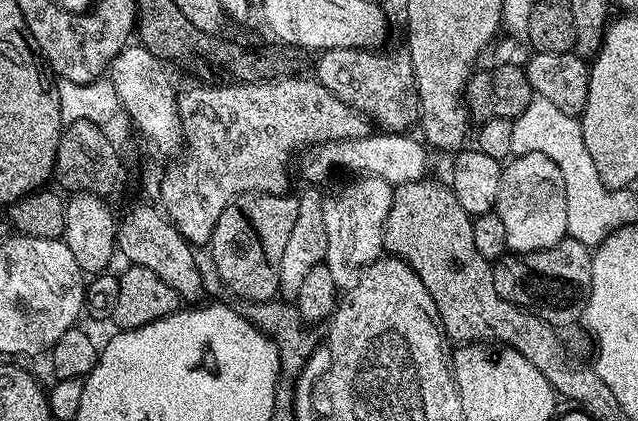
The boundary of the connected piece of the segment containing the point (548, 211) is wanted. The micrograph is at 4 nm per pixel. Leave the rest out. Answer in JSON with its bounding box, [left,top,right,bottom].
[494,154,568,254]

